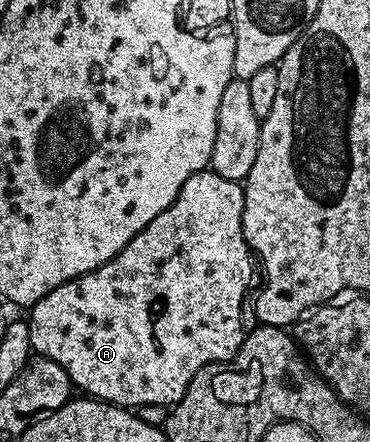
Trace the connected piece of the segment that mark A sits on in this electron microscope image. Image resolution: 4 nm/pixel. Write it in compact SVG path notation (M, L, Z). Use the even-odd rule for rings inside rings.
M212 168L192 174L179 188L179 196L175 196L173 203L163 212L159 212L159 216L155 216L155 220L151 220L151 224L147 224L147 228L143 228L143 232L136 234L110 262L104 262L99 268L81 274L78 278L72 278L70 282L64 282L31 307L28 311L27 321L33 354L55 360L55 364L59 364L59 368L63 368L63 372L67 372L69 381L82 395L96 398L99 402L109 402L113 406L126 408L136 408L143 404L172 407L174 402L181 399L183 392L187 392L187 384L191 384L195 372L199 372L212 362L231 360L241 347L243 337L241 305L245 302L245 289L248 288L249 281L253 278L253 266L255 270L249 243L246 242L245 233L241 227L244 207L245 187L242 183L223 180L223 176L216 174Z

